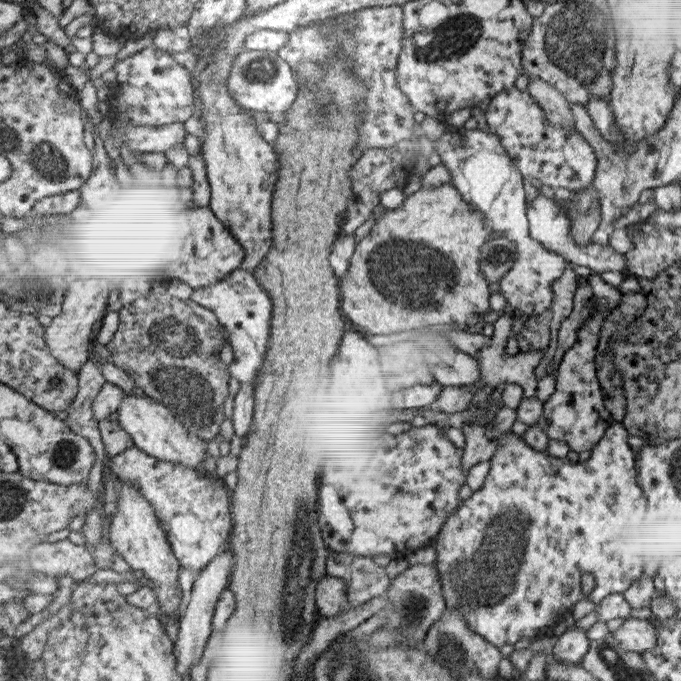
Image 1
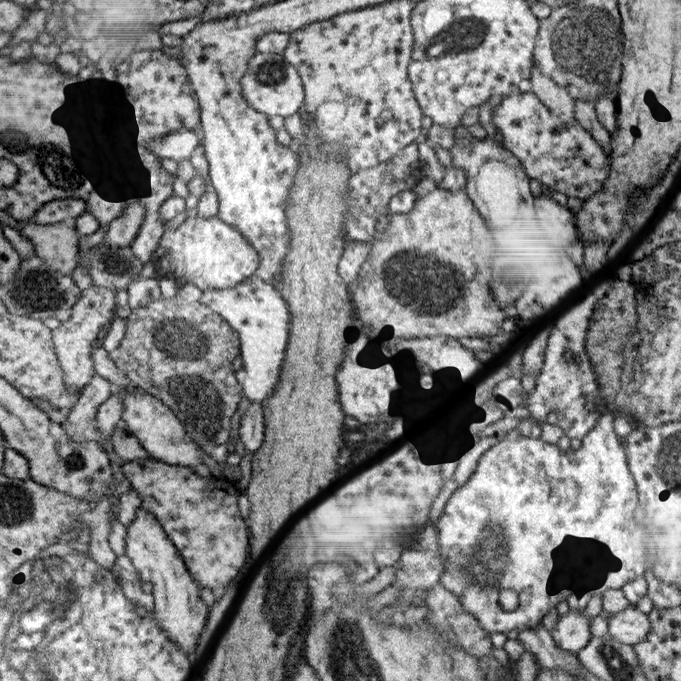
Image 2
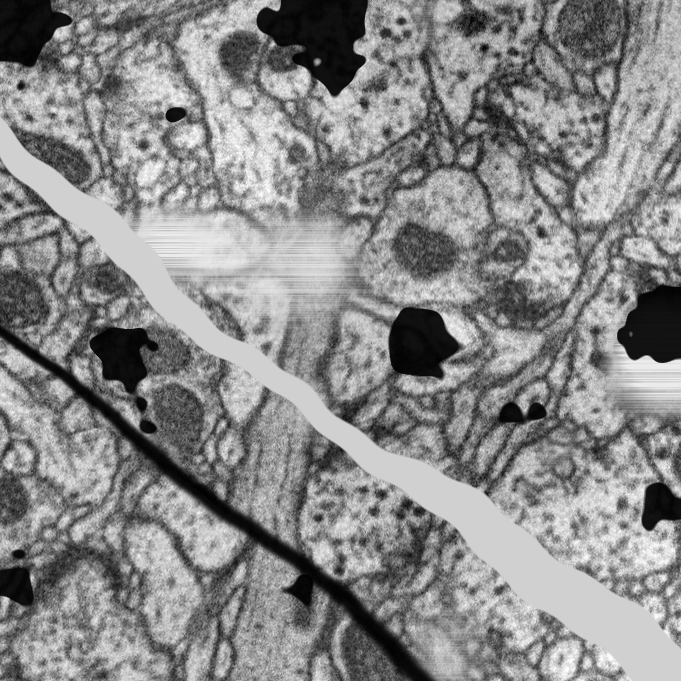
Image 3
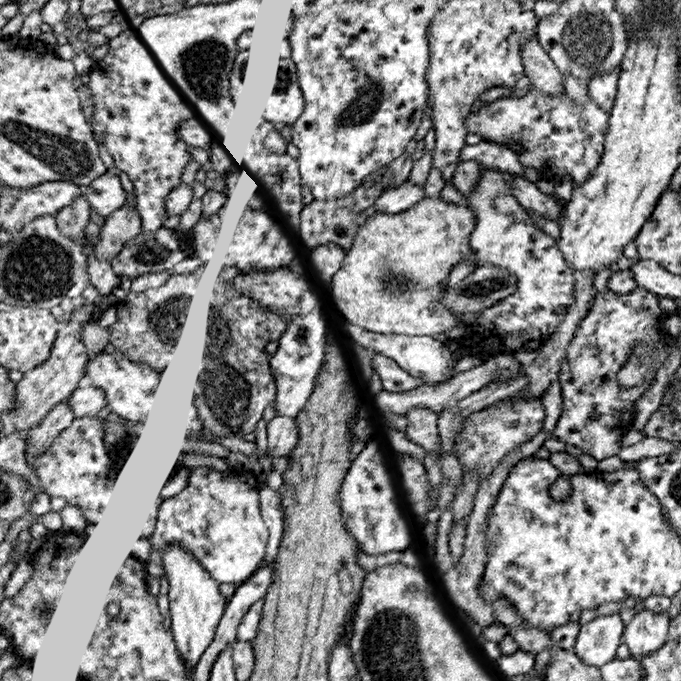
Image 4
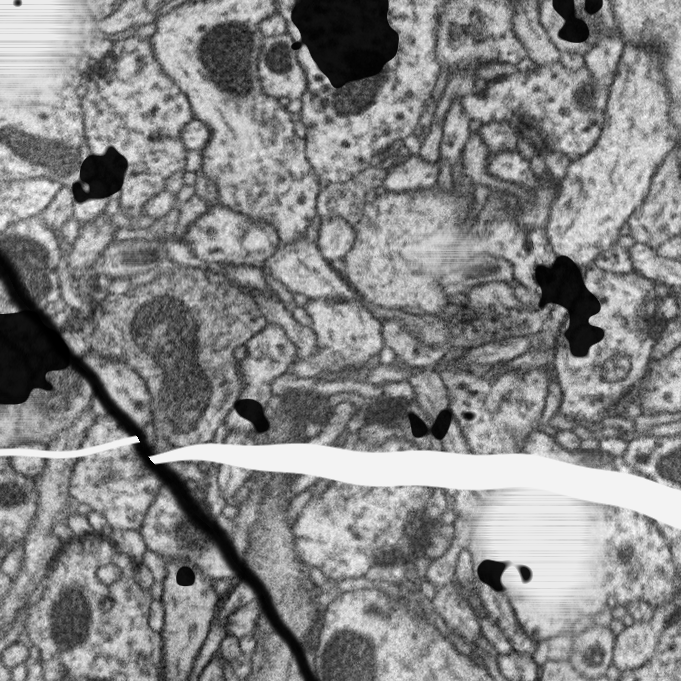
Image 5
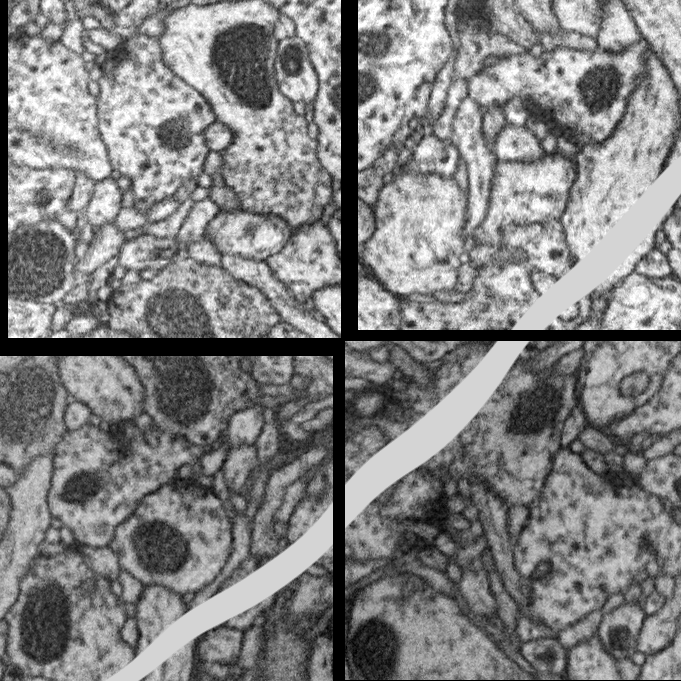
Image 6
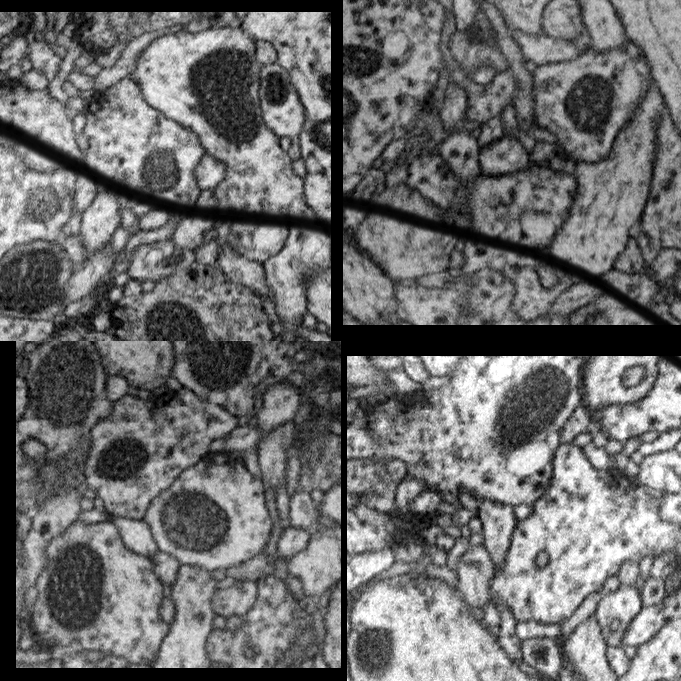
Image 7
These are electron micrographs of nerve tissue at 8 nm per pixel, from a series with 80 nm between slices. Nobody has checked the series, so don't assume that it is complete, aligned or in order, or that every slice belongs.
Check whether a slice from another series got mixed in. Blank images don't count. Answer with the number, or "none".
none

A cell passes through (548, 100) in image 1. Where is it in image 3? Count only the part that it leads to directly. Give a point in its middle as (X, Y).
(548, 62)

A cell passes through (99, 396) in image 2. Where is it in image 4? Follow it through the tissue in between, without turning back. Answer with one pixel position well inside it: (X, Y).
(59, 419)

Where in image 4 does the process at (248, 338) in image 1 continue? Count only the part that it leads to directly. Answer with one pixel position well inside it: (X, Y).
(301, 355)

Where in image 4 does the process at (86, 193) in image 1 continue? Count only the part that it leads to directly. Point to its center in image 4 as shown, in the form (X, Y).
(107, 196)

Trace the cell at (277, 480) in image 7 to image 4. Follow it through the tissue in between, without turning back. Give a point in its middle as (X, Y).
(282, 434)

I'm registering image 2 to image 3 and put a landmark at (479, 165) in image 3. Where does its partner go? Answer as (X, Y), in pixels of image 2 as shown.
(476, 187)

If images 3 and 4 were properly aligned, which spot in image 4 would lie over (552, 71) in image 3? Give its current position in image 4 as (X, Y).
(546, 89)

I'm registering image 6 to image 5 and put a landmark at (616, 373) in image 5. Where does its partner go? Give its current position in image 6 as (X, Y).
(633, 386)

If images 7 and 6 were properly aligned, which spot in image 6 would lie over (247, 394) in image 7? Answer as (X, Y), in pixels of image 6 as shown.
(212, 424)

